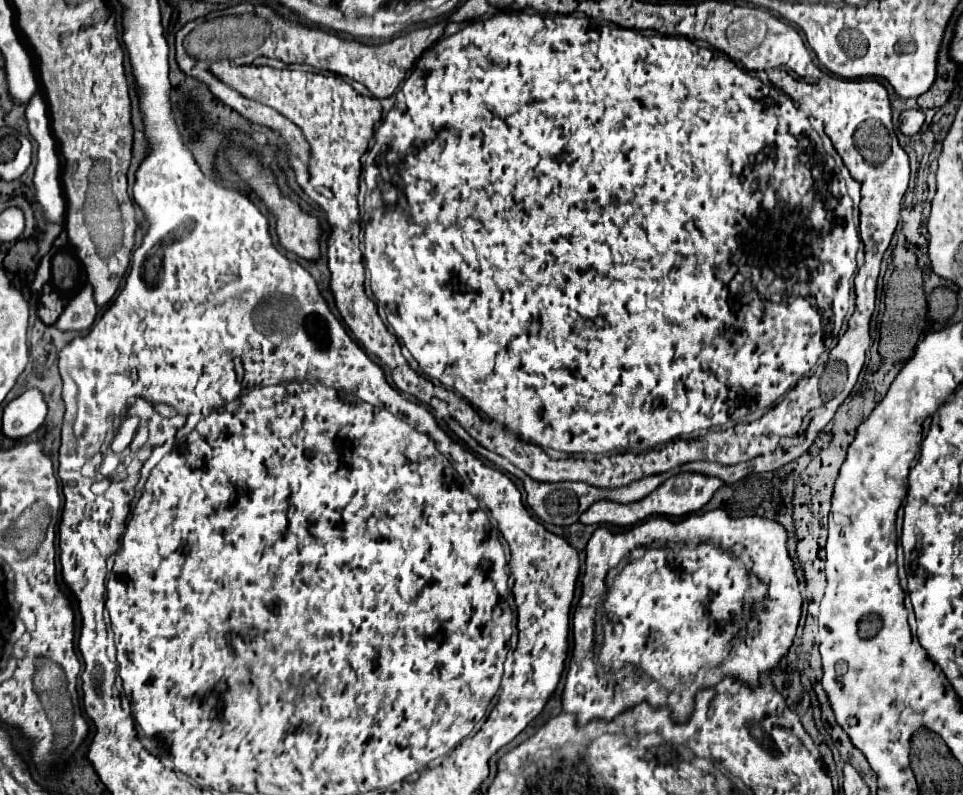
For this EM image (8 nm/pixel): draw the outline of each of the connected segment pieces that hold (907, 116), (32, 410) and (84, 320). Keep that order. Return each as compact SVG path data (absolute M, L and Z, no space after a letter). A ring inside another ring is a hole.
M909 109L909 111L901 113L901 127L899 129L903 135L911 137L921 129L923 121L925 121L925 115L919 109Z
M29 389L3 409L3 435L9 439L23 439L41 427L45 415L47 405L43 393Z
M87 285L69 301L61 317L57 319L55 327L59 331L85 331L93 325L95 317L97 317L97 305L93 301L93 289Z

